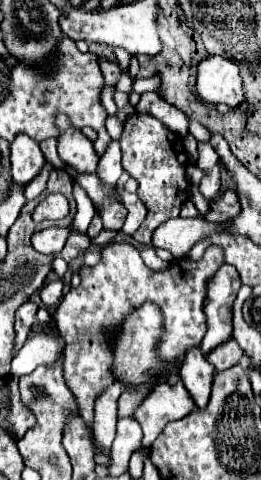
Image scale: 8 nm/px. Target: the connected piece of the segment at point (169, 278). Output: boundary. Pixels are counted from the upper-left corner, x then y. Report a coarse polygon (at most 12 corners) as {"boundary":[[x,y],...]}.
{"boundary":[[112,242],[56,306],[66,382],[94,424],[114,334],[144,302],[164,314],[158,362],[204,338],[210,246],[152,272]]}

